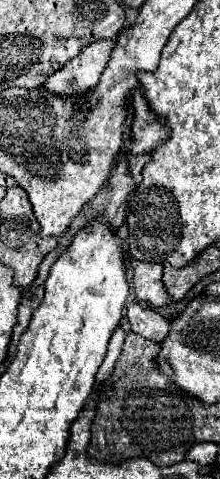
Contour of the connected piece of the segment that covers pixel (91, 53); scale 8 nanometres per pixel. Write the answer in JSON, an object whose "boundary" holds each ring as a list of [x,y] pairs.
{"boundary":[[[113,39],[93,41],[77,57],[67,61],[57,73],[45,81],[45,89],[57,95],[69,95],[69,93],[85,93],[87,89],[93,89],[107,65],[109,53],[113,49]]]}

